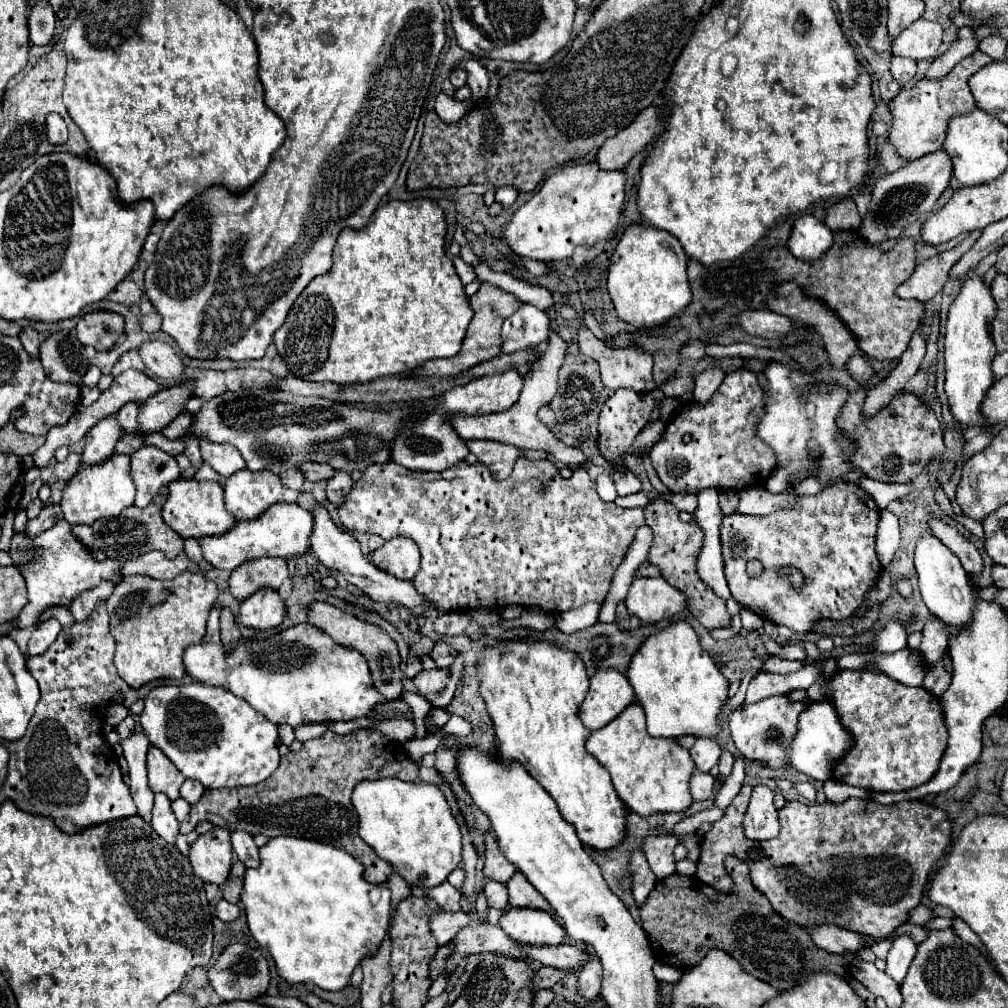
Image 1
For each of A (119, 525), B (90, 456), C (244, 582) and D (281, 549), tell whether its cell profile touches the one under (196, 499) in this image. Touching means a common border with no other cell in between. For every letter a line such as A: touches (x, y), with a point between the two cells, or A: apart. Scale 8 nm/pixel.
A: touches (167, 524)
B: apart
C: apart
D: touches (219, 535)

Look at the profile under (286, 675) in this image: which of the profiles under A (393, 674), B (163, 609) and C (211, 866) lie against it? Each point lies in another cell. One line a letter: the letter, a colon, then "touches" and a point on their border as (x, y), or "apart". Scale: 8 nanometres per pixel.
A: touches (354, 651)
B: touches (196, 642)
C: apart

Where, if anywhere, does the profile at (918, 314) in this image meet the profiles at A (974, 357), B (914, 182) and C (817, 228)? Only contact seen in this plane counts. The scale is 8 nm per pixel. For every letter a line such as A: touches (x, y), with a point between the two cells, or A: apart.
A: apart
B: touches (864, 240)
C: touches (810, 260)

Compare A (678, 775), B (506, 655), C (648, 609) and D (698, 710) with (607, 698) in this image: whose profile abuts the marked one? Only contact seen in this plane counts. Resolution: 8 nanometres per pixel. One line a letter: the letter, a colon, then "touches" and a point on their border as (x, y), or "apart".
A: touches (615, 717)
B: touches (581, 705)
C: apart
D: touches (631, 686)

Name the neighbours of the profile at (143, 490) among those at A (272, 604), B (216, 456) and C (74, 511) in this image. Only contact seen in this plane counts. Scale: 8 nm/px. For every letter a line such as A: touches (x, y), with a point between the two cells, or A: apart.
A: apart
B: apart
C: touches (132, 480)

